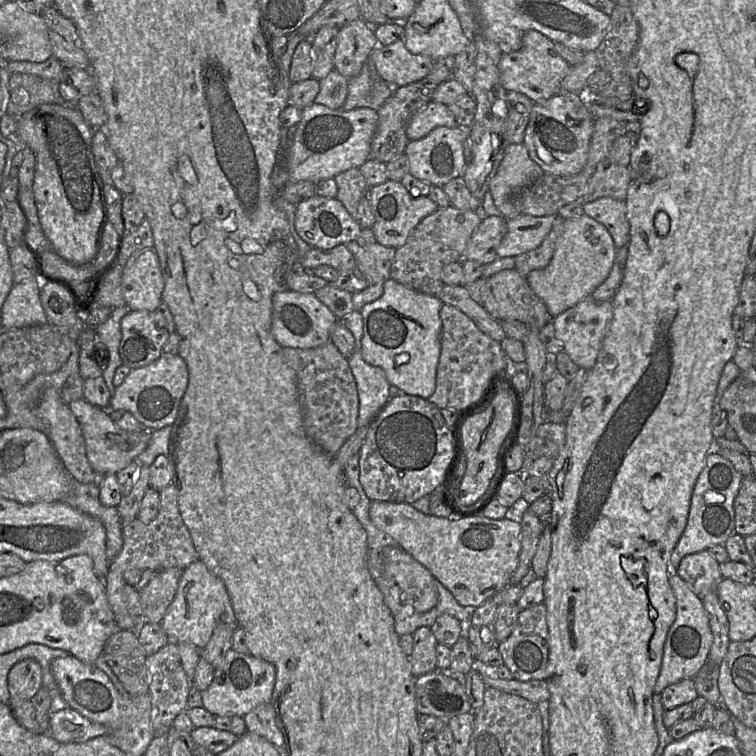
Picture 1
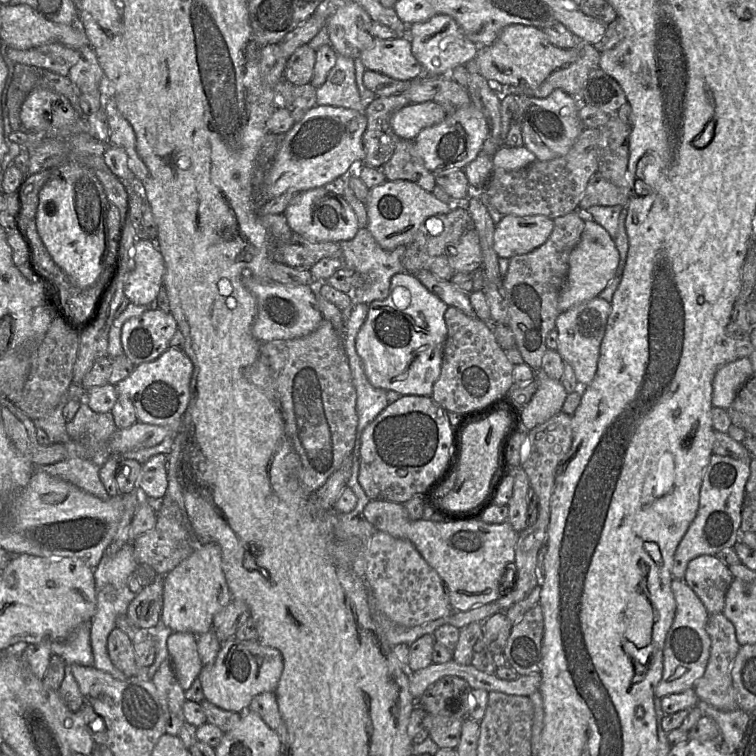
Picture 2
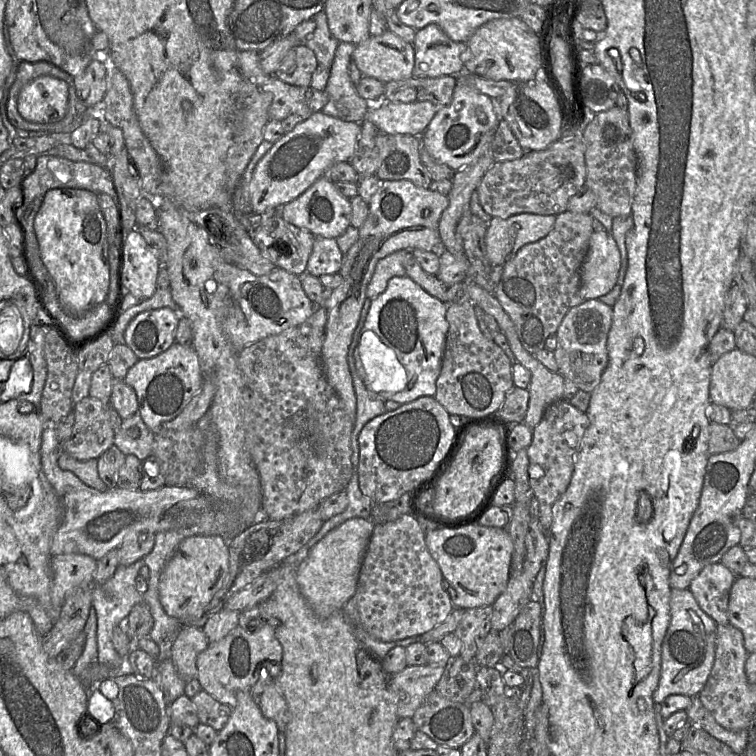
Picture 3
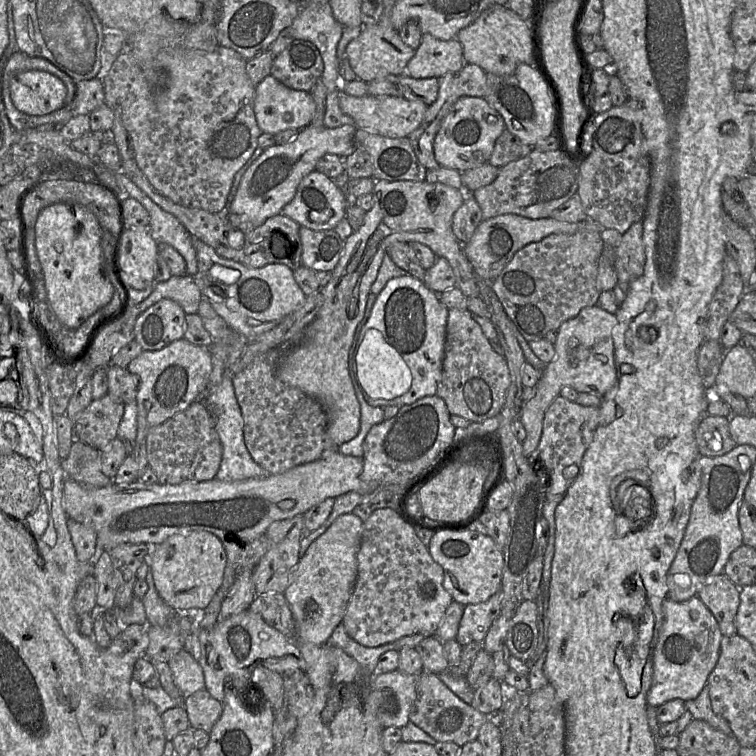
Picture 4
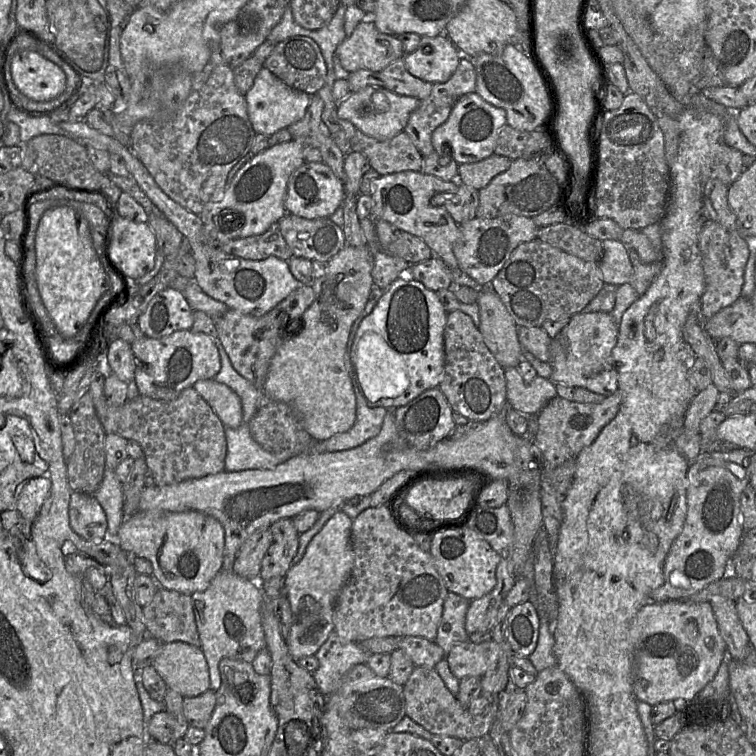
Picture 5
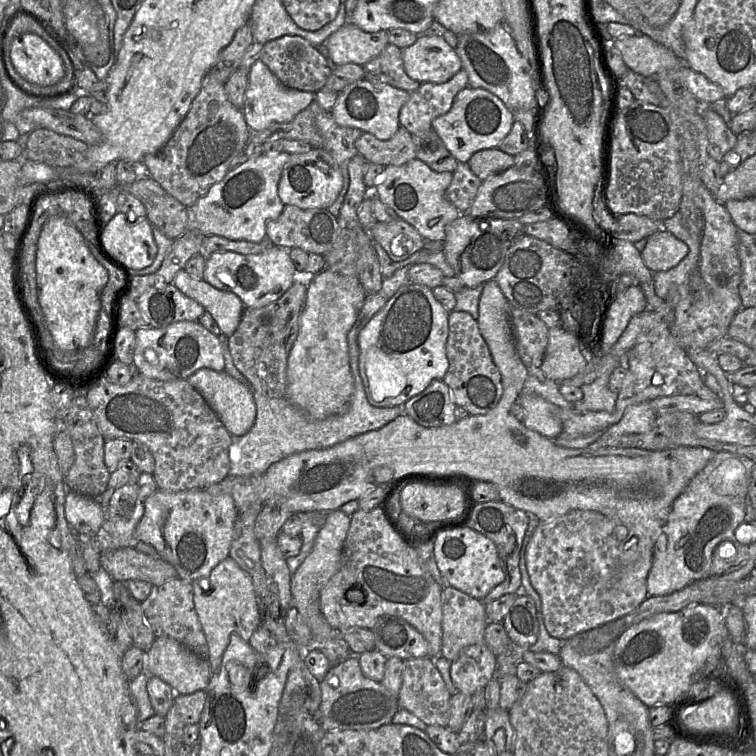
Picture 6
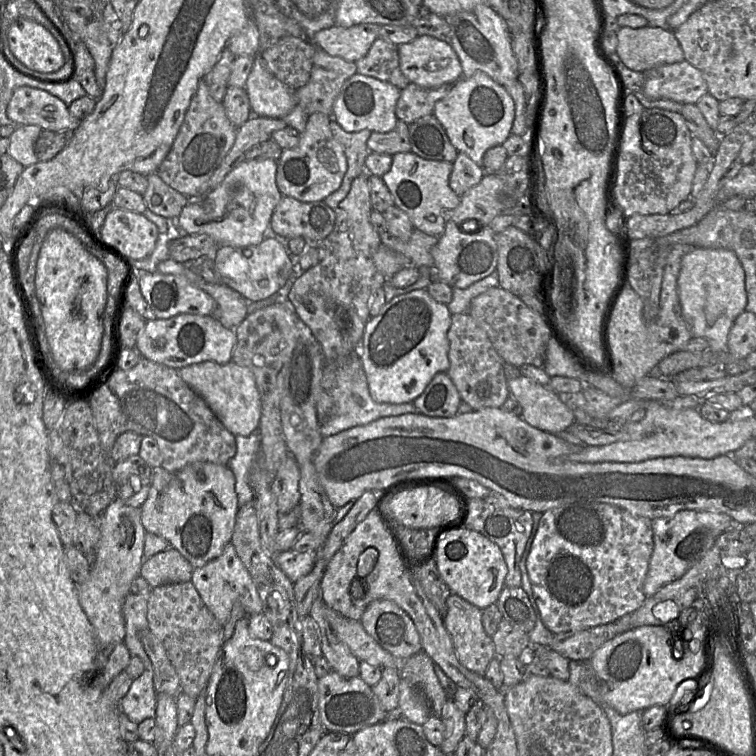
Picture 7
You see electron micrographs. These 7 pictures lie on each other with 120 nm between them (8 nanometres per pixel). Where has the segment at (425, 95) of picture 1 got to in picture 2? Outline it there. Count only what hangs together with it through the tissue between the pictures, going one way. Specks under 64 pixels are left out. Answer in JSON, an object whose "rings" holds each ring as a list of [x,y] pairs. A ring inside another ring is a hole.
{"rings":[[[404,93],[391,96],[376,97],[365,109],[367,127],[362,137],[365,157],[361,165],[381,168],[394,154],[400,137],[393,131],[390,120],[402,107],[410,104],[409,98]]]}

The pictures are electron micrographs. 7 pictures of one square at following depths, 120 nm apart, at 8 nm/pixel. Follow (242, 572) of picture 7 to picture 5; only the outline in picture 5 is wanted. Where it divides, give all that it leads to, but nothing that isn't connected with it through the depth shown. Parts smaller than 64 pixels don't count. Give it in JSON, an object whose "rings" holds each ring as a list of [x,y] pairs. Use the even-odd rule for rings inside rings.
{"rings":[[[221,569],[212,579],[209,587],[191,595],[200,648],[206,658],[210,689],[216,692],[221,685],[220,661],[224,658],[235,659],[244,650],[253,646],[266,648],[266,641],[261,621],[263,592],[257,581],[251,581],[234,573],[233,570]]]}

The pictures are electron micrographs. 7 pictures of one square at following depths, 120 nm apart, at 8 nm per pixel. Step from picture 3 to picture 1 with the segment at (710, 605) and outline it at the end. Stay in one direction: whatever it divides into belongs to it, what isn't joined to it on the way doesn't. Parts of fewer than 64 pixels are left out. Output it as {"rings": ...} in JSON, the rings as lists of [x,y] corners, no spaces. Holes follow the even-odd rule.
{"rings":[[[708,550],[685,556],[676,570],[677,574],[699,597],[716,591],[718,583],[723,578],[719,563]]]}

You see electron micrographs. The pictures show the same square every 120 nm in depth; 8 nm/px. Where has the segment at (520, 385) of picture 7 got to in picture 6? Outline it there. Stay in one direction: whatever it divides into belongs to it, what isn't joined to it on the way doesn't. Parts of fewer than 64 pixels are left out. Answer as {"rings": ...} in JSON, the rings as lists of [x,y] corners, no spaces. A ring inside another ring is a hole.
{"rings":[[[527,392],[521,394],[518,403],[524,409],[523,424],[526,428],[550,439],[556,439],[561,434],[561,408],[534,393]]]}

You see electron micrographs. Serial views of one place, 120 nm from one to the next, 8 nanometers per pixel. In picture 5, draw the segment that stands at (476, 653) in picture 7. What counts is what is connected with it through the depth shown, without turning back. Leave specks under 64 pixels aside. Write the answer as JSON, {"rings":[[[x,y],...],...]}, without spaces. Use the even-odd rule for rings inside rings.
{"rings":[[[448,592],[445,597],[434,641],[446,655],[455,644],[469,641],[469,634],[465,629],[465,618],[469,604],[470,600],[453,592]]]}

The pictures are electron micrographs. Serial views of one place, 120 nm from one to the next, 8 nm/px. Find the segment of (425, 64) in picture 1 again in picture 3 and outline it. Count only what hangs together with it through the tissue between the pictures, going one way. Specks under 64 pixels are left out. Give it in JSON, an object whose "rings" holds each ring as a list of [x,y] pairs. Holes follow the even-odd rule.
{"rings":[[[392,31],[370,35],[356,45],[352,54],[363,76],[373,77],[383,83],[413,77],[415,49]]]}

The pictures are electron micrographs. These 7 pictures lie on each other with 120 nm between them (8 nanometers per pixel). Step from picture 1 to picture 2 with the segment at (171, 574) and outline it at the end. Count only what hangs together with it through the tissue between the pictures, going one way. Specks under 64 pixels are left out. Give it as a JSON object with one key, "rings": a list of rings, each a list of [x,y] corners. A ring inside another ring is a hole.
{"rings":[[[157,574],[154,582],[144,586],[128,607],[126,615],[142,630],[153,629],[161,619],[164,580],[164,575]]]}

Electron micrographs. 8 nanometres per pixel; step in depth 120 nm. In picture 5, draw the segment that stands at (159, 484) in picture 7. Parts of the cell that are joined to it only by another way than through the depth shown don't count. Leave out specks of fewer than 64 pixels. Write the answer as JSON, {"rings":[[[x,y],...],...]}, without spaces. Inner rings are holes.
{"rings":[[[199,511],[138,512],[122,522],[114,540],[121,549],[132,557],[143,557],[151,562],[153,567],[152,577],[159,587],[187,595],[206,590],[223,565],[225,530],[216,518]]]}

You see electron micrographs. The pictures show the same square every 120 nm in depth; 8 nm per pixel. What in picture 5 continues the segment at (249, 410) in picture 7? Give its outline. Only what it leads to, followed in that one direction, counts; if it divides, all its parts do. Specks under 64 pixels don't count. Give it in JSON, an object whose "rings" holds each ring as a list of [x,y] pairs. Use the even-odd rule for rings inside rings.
{"rings":[[[213,378],[198,380],[193,388],[210,405],[224,427],[239,427],[243,419],[242,403],[230,387]]]}

